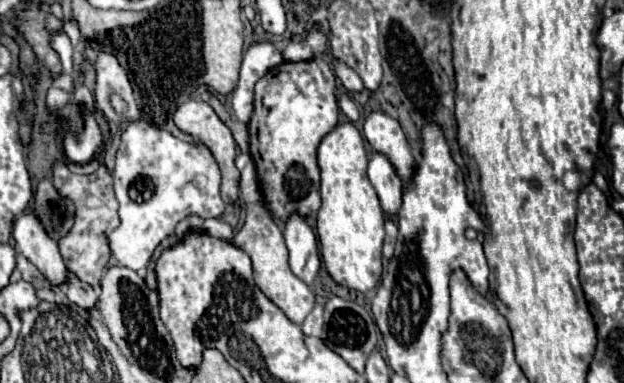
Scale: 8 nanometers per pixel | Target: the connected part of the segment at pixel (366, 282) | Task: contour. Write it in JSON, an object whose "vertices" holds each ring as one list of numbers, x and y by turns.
{"vertices":[[351,122,337,124,335,130,331,130,321,140,321,144,319,144,319,168,321,168,323,204,321,204,319,214,317,214,316,232,323,264,329,272,329,276,337,284,341,284,349,290,359,290,359,292,373,290,379,284,381,272,383,272,381,246,383,246,383,238,385,238,385,226,383,226,385,214,383,214,383,208,379,204,377,192,367,178,367,152,365,152,363,138]]}

